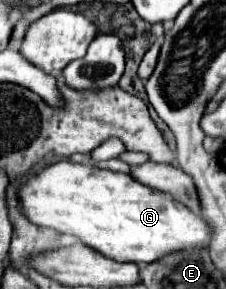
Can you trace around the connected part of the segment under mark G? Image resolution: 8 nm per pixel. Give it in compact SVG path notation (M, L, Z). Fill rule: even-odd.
M60 159L28 175L20 197L24 215L34 225L74 235L114 261L148 265L174 251L208 247L210 243L210 225L206 225L206 219L178 203L170 193L152 191L152 187L138 183L126 173L98 169L96 165Z

